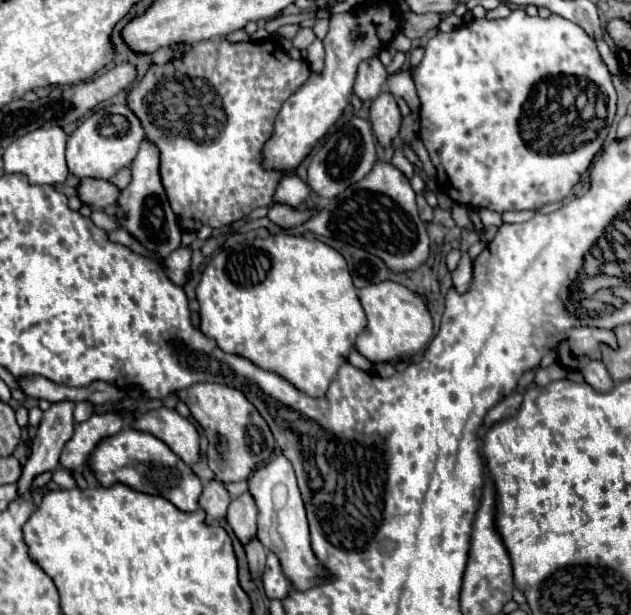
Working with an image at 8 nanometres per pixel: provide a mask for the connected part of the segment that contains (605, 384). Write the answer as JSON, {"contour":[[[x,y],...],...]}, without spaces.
{"contour":[[[591,360],[581,372],[583,372],[583,376],[585,376],[585,382],[591,384],[595,390],[605,392],[605,390],[611,390],[613,384],[615,384],[613,378],[609,376],[605,364],[603,364],[601,360]]]}

